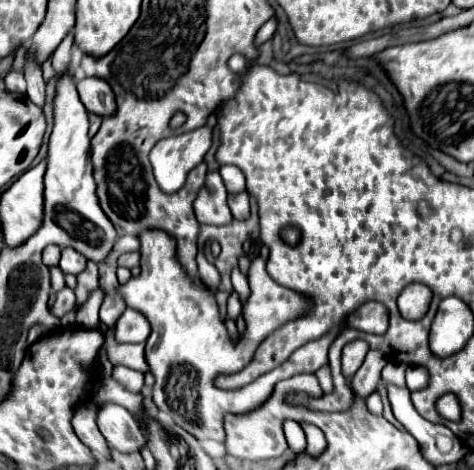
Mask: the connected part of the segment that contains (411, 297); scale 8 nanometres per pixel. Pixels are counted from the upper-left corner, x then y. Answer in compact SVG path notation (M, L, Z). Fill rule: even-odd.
M414 283L398 297L398 309L406 319L421 319L429 309L433 293L426 285Z

